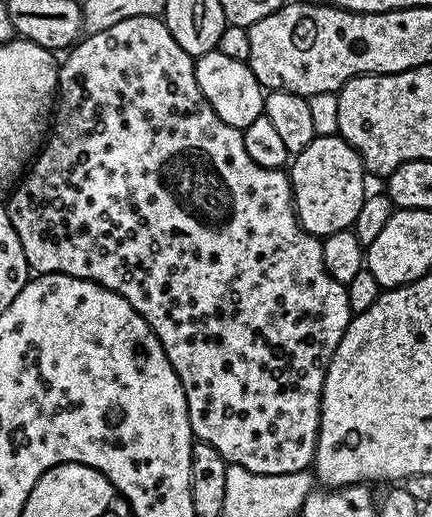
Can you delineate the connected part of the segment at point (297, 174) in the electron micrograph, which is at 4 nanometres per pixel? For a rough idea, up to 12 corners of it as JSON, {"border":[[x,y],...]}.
{"border":[[337,134],[288,167],[301,227],[352,227],[367,197],[361,153]]}

